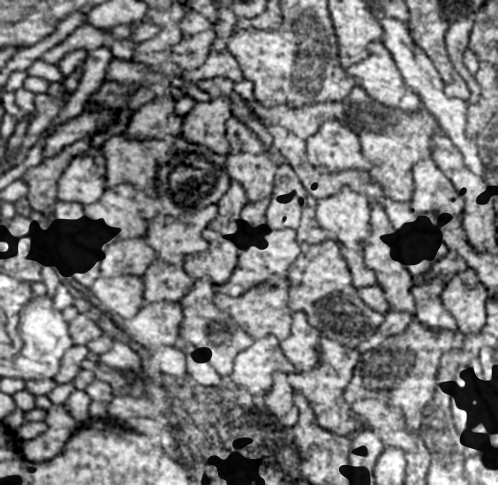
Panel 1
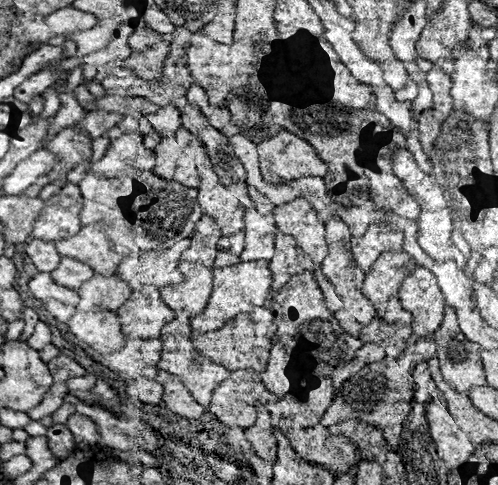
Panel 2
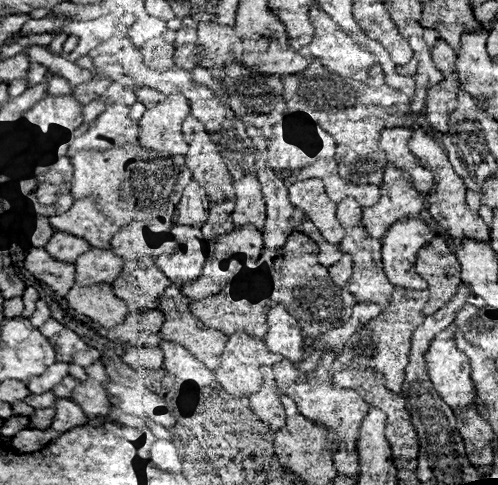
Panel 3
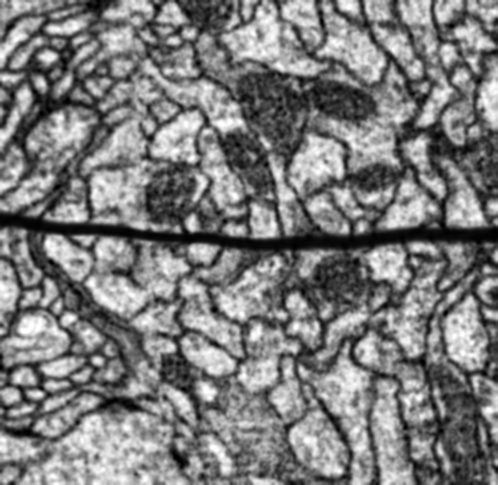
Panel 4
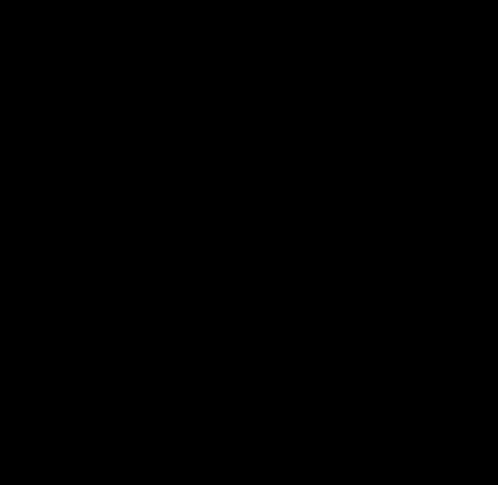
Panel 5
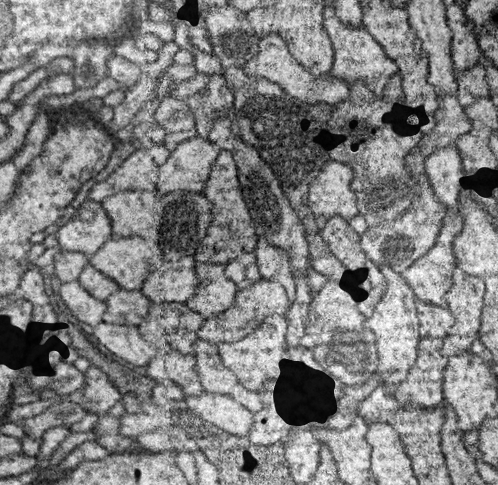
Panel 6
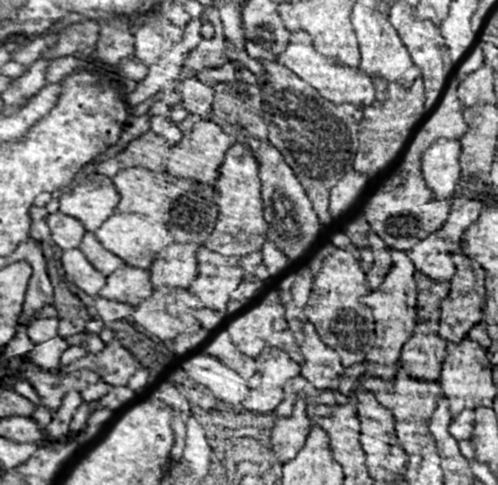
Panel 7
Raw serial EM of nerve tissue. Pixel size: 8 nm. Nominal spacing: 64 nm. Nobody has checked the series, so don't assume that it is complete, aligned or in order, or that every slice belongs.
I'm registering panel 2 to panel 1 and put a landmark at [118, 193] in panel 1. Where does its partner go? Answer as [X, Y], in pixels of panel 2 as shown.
[91, 226]

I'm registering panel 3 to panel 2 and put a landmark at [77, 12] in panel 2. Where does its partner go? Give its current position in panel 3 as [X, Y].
[76, 5]

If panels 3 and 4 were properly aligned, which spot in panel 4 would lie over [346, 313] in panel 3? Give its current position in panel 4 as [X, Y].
[364, 288]

